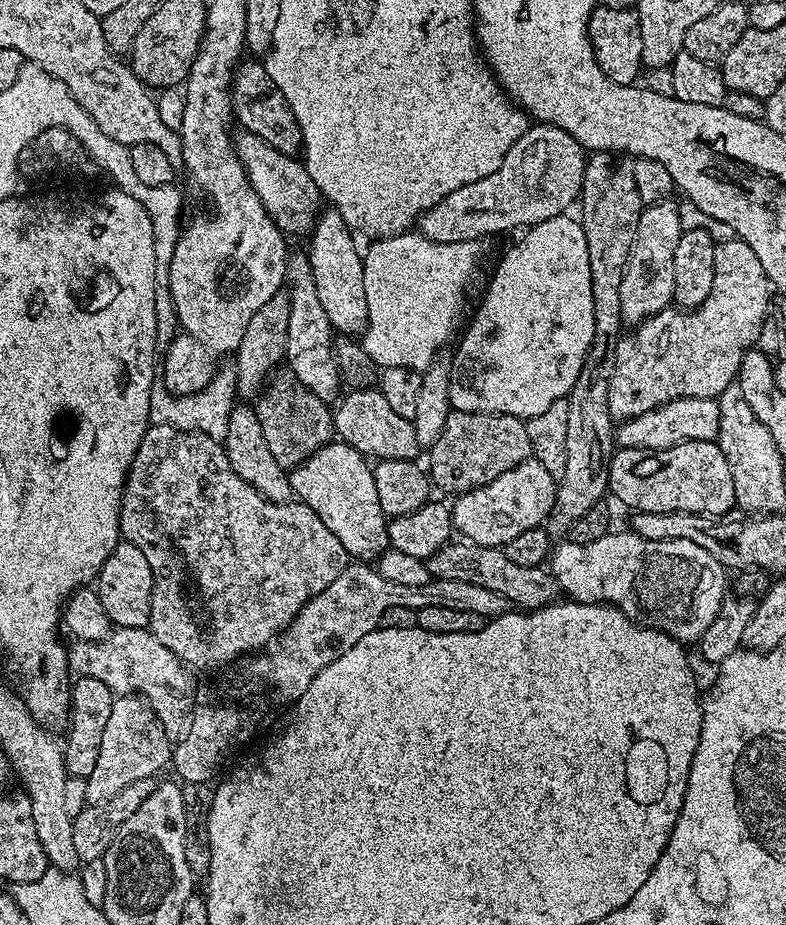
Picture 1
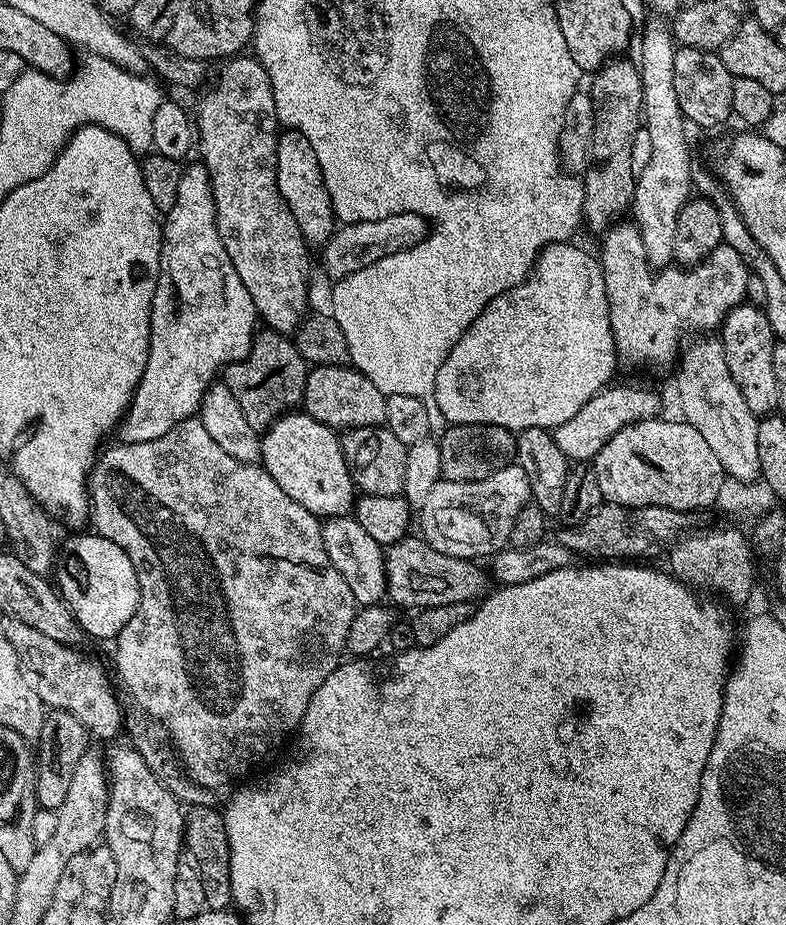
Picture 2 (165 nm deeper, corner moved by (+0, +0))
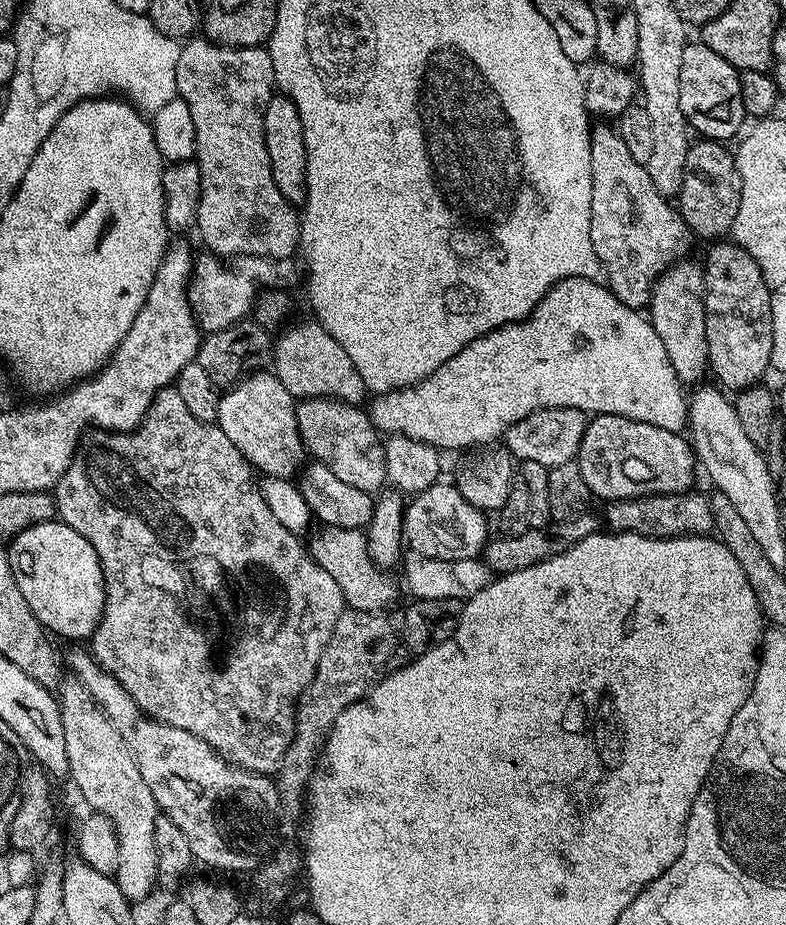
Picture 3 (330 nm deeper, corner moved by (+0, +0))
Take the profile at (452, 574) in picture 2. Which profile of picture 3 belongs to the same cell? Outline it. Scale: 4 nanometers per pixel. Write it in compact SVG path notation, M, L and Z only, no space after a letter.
M327 526L321 527L319 529L321 532L317 534L316 537L313 538L312 541L307 541L306 547L308 549L308 554L311 556L314 562L318 562L318 566L322 566L322 570L326 570L326 574L330 574L330 578L334 578L334 582L338 582L338 590L342 590L342 594L344 595L344 603L347 607L350 608L357 608L358 610L366 610L367 612L379 612L383 613L385 610L384 608L388 608L391 606L392 603L395 602L396 599L399 598L400 592L402 596L402 588L401 585L398 583L397 577L396 580L391 571L385 570L383 567L375 565L374 562L370 558L370 550L368 549L368 537L365 535L363 531L359 528L329 528Z

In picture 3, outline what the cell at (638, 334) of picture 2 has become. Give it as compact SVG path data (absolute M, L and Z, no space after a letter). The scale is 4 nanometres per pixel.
M600 122L591 129L590 135L590 174L592 175L592 193L590 194L590 243L602 269L607 288L618 298L620 304L640 310L650 299L652 286L671 264L677 263L689 255L694 237L684 224L679 211L672 208L669 199L654 186L647 167L636 161L632 148L611 128L611 123Z

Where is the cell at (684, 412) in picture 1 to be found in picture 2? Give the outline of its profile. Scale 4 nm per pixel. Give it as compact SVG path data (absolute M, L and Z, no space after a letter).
M613 383L604 388L590 402L570 418L570 422L562 422L552 432L554 442L558 442L558 450L566 454L572 462L591 462L595 460L598 450L618 434L627 424L637 424L643 420L650 420L661 415L660 400L648 388L635 388L632 384Z

